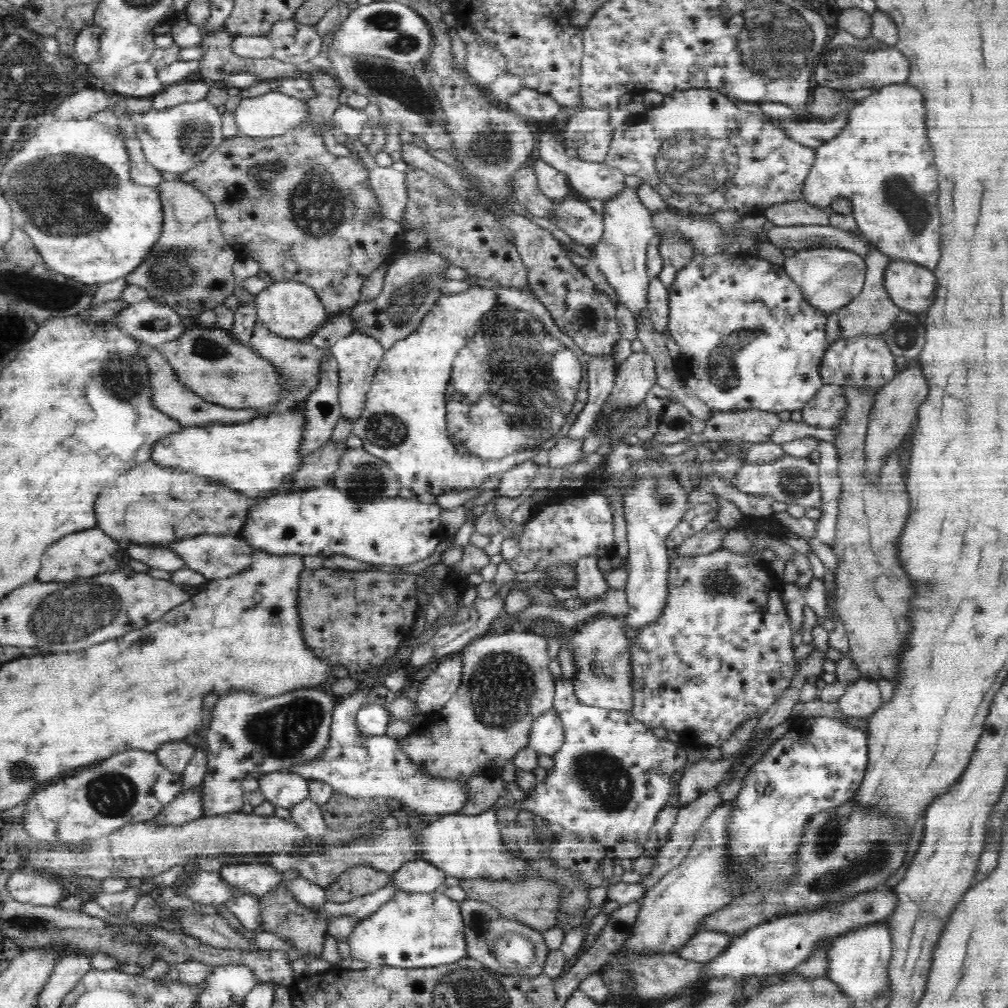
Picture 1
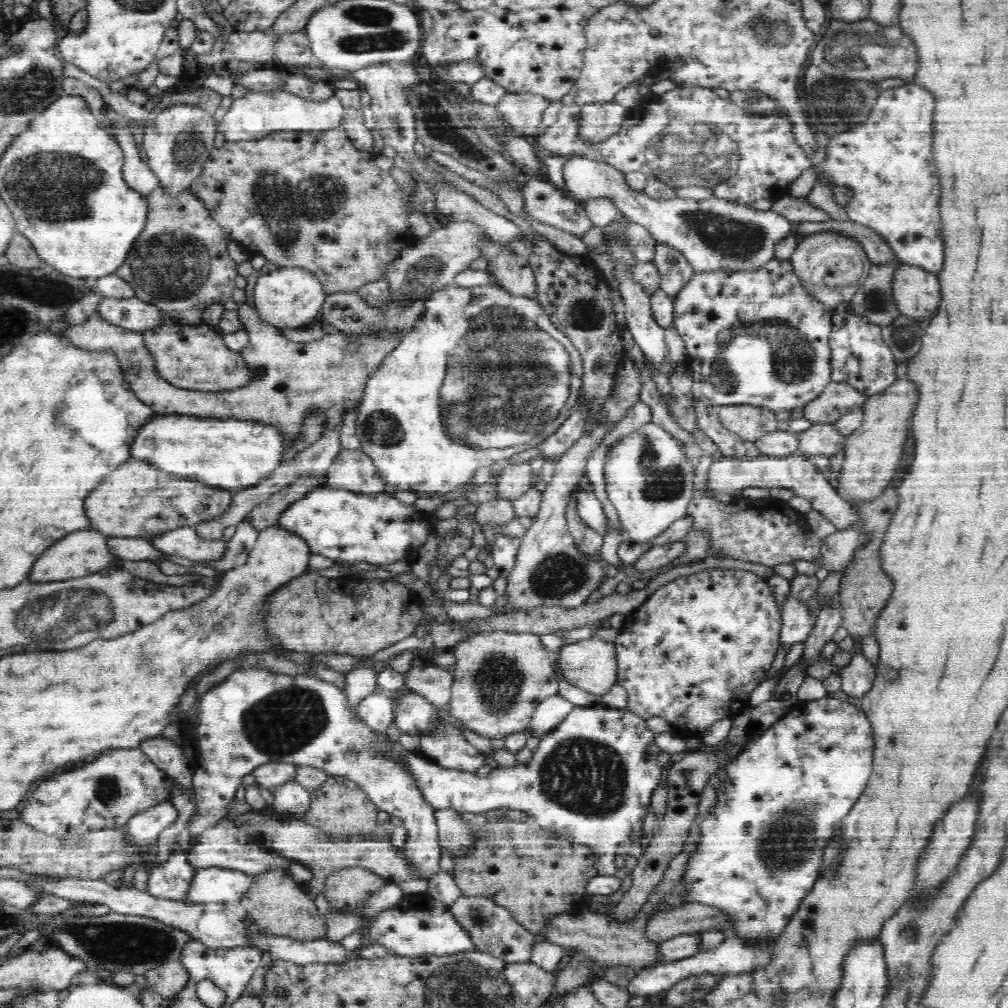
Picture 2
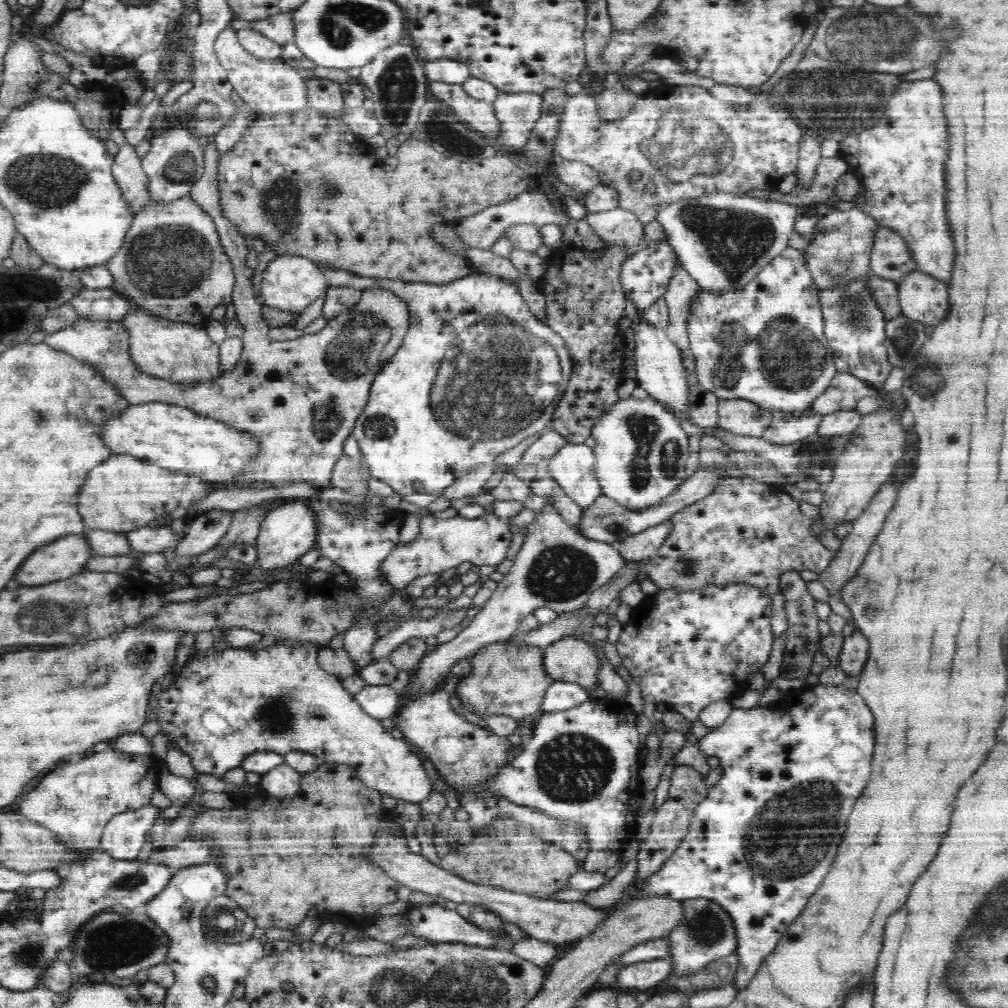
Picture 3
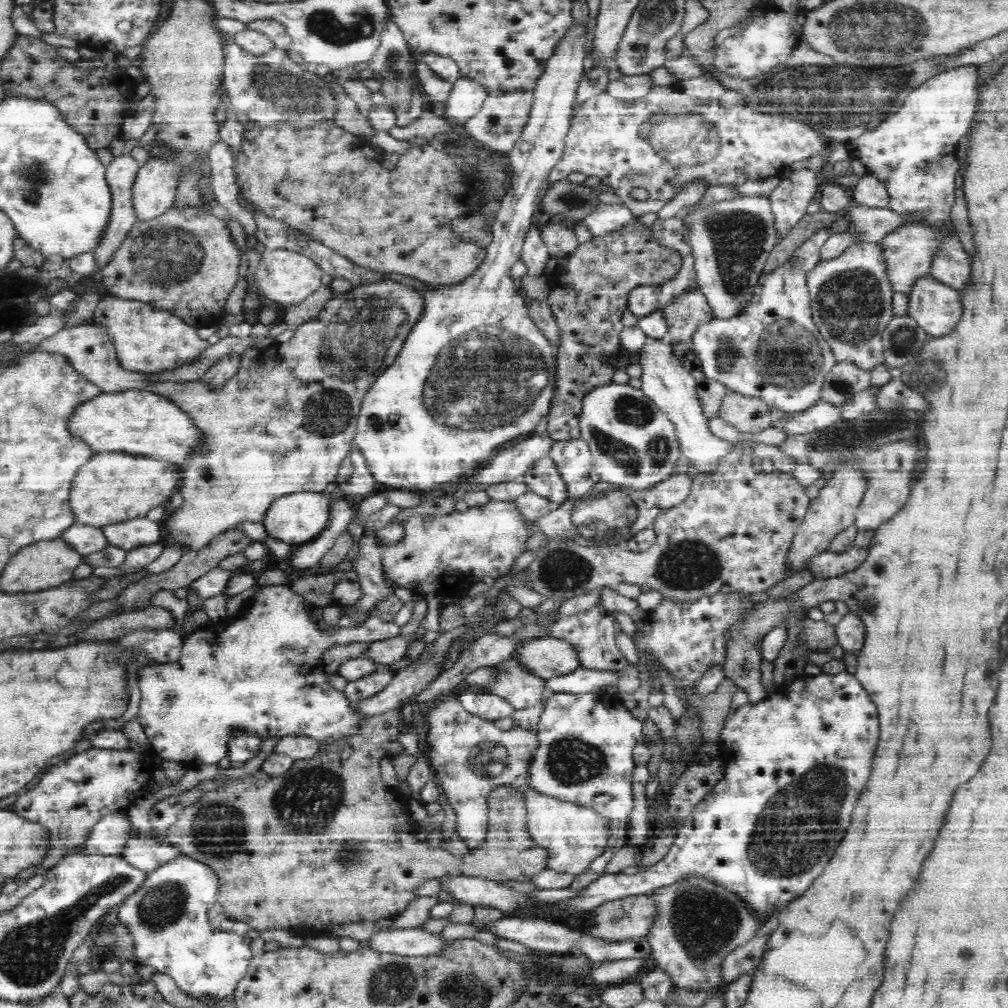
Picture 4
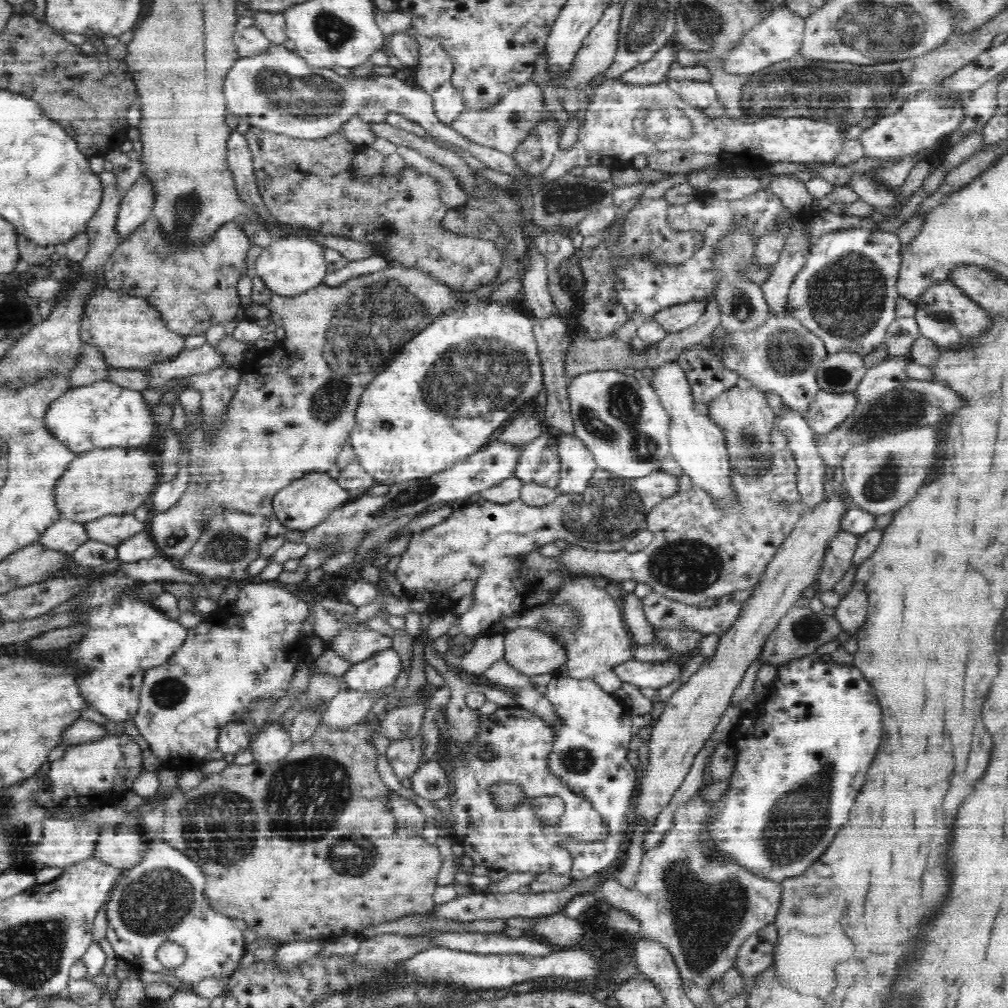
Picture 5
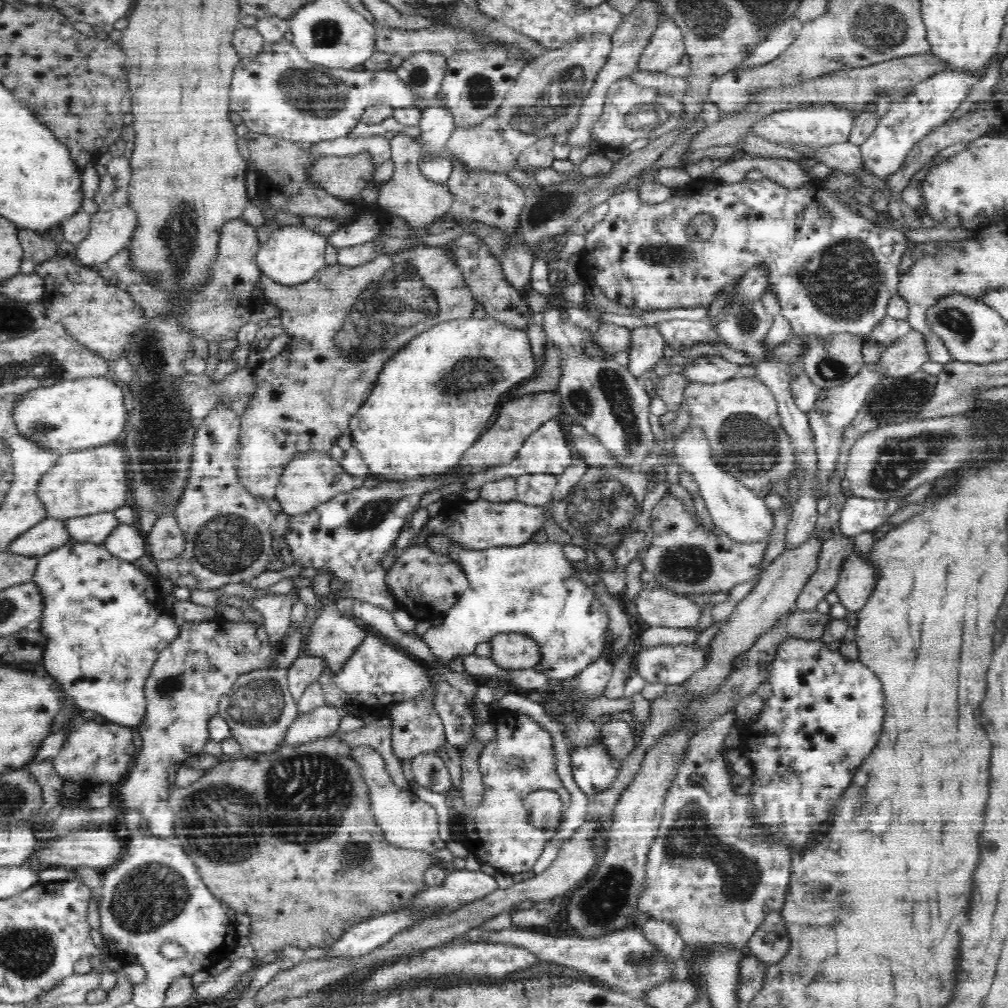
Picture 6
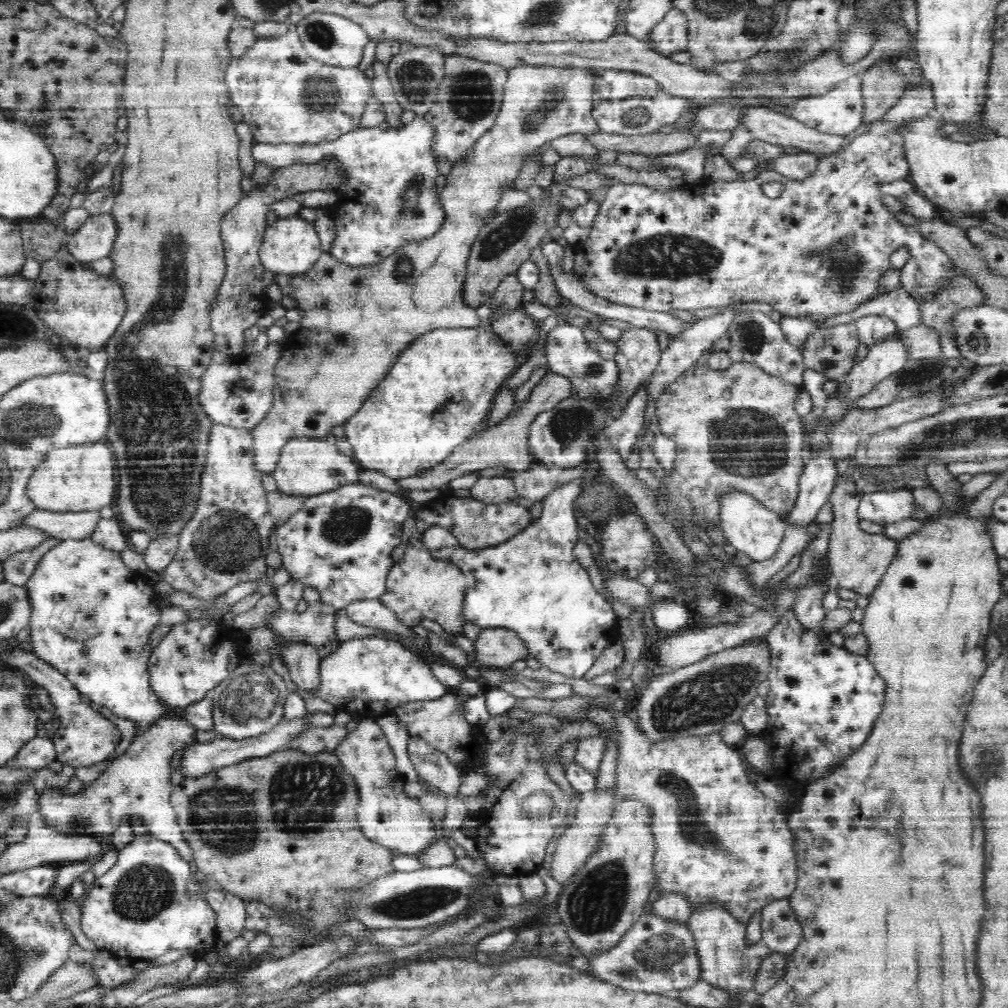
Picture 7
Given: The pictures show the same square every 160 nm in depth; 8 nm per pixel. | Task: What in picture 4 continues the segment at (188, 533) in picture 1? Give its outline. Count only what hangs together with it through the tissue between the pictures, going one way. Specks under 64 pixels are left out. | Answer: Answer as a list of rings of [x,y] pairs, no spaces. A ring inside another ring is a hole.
[[[121,452],[96,454],[90,464],[78,470],[70,492],[70,506],[75,522],[82,526],[106,528],[138,517],[150,510],[168,506],[170,498],[184,488],[184,472],[180,468],[149,456]]]

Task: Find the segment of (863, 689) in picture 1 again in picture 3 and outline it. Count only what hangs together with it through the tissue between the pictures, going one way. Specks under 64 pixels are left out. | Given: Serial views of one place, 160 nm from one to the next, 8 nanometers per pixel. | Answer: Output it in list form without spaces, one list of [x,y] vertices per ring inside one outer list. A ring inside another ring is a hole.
[[[860,632],[854,633],[845,639],[843,650],[839,656],[840,668],[850,678],[858,678],[864,672],[869,658],[869,642]]]

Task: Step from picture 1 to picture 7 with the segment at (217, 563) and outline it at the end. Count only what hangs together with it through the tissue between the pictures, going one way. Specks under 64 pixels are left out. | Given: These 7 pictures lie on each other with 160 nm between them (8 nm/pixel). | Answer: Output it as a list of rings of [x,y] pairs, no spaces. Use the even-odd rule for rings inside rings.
[[[34,511],[25,516],[19,528],[38,529],[55,541],[88,540],[100,522],[98,511],[50,512]]]

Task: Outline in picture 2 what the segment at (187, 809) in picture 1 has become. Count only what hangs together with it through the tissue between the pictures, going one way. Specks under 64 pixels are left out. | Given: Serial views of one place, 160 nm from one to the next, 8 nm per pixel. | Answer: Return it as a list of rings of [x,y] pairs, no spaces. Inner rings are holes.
[[[166,801],[137,814],[124,827],[140,844],[157,842],[158,834],[168,829],[170,824],[178,822],[180,820],[178,816],[180,816],[178,808],[172,804],[172,801]]]

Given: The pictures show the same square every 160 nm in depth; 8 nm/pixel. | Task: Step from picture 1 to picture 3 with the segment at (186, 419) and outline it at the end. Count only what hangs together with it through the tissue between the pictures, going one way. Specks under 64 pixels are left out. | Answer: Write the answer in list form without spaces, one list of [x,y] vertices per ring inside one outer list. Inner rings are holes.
[[[238,267],[238,270],[234,268],[233,273],[235,287],[232,300],[236,319],[243,326],[244,348],[236,366],[212,383],[174,384],[166,379],[148,376],[137,367],[130,352],[130,332],[121,323],[80,317],[72,326],[49,333],[44,341],[56,350],[69,352],[80,360],[94,364],[132,405],[164,403],[184,407],[202,416],[253,432],[262,441],[258,464],[244,476],[242,482],[221,487],[264,489],[294,485],[297,482],[306,482],[319,488],[329,487],[338,456],[343,455],[342,442],[353,432],[355,422],[366,406],[371,377],[386,366],[388,359],[402,346],[410,324],[409,308],[393,290],[370,286],[359,291],[360,302],[351,311],[327,321],[327,326],[321,331],[301,336],[298,340],[272,340],[267,333],[264,304],[254,296],[251,285],[253,273],[244,270],[244,267]]]

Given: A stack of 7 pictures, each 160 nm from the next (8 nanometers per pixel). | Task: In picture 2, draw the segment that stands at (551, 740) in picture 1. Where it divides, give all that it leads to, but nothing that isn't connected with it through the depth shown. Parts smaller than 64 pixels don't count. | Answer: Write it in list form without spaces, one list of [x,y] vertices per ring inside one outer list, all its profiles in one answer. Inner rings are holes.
[[[559,694],[542,701],[533,712],[526,731],[540,742],[566,718],[575,706]]]

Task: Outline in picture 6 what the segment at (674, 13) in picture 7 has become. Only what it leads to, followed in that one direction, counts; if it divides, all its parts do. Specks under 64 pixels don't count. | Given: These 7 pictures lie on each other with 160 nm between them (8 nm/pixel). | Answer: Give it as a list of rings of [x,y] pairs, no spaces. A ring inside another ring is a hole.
[[[666,18],[666,22],[658,26],[655,37],[642,54],[635,72],[664,73],[667,68],[679,64],[685,54],[682,33]]]

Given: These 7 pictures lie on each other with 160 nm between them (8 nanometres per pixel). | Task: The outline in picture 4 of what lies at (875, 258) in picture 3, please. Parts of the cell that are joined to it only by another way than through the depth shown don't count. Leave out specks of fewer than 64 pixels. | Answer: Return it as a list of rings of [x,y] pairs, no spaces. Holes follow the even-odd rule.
[[[902,224],[886,234],[880,242],[880,249],[883,257],[882,267],[890,287],[893,291],[907,294],[912,282],[918,276],[929,274],[930,262],[936,252],[936,241],[934,241],[934,233],[930,233],[926,227]]]

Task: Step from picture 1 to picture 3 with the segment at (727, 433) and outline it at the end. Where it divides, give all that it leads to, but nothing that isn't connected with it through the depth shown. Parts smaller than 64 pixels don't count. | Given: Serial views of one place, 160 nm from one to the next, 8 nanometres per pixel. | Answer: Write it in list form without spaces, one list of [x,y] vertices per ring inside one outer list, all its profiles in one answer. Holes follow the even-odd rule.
[[[719,400],[718,427],[737,435],[761,437],[772,424],[772,411],[750,400]]]

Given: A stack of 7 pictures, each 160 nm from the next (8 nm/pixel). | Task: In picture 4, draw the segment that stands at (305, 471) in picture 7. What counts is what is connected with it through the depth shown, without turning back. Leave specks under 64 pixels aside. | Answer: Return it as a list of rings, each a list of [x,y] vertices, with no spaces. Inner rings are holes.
[[[298,492],[278,498],[265,512],[263,528],[266,535],[275,542],[300,547],[313,542],[330,524],[328,493]]]

